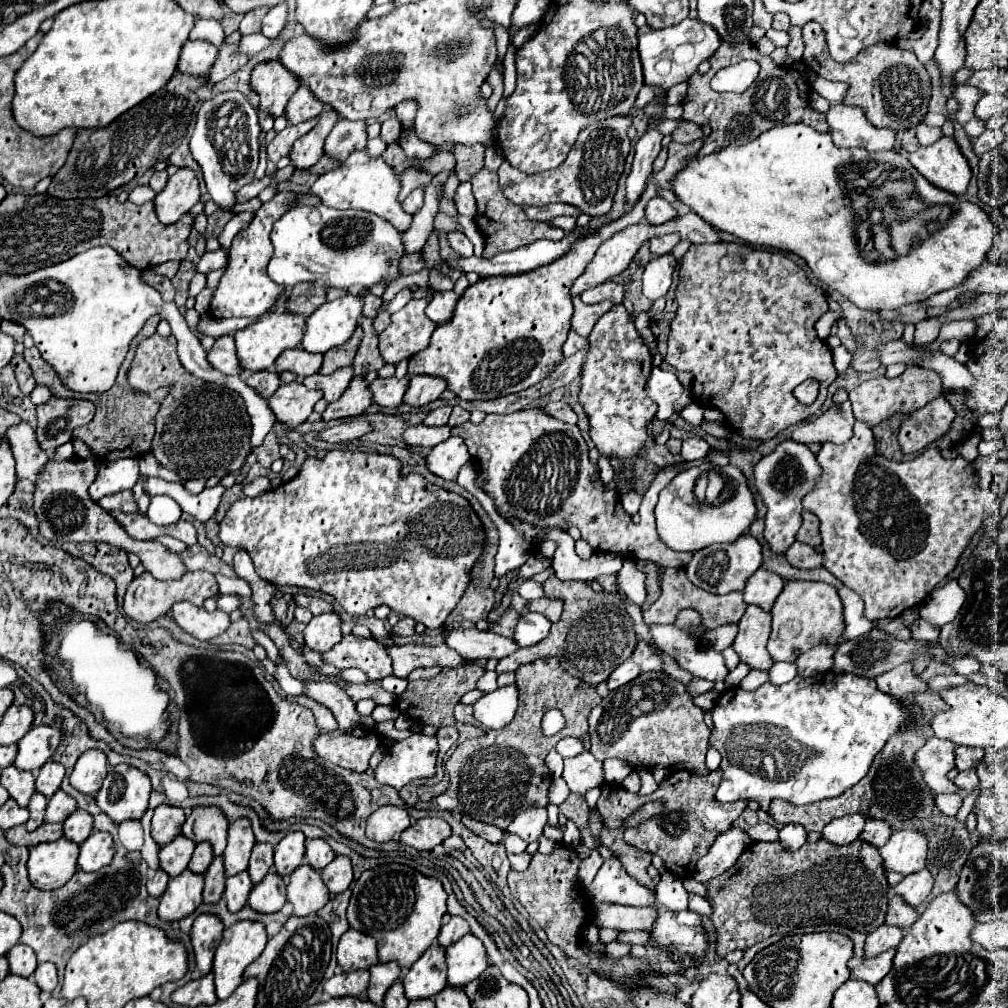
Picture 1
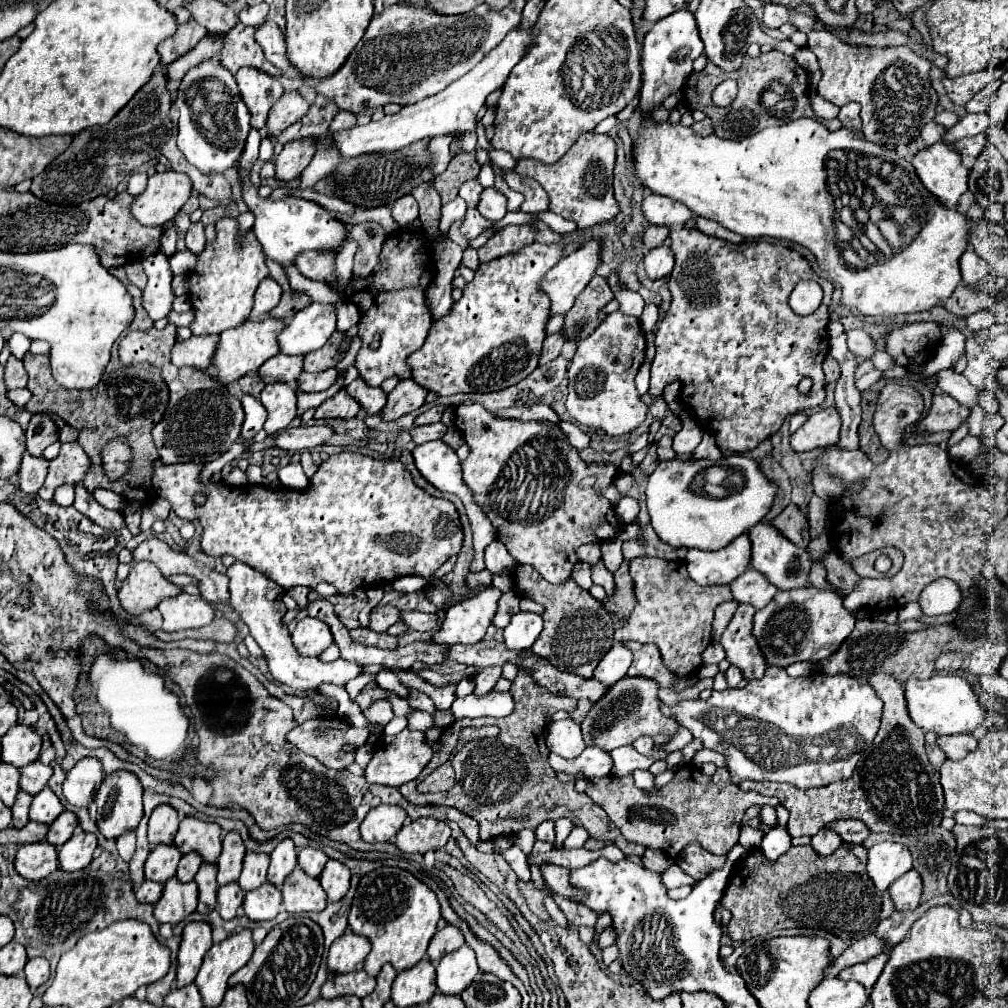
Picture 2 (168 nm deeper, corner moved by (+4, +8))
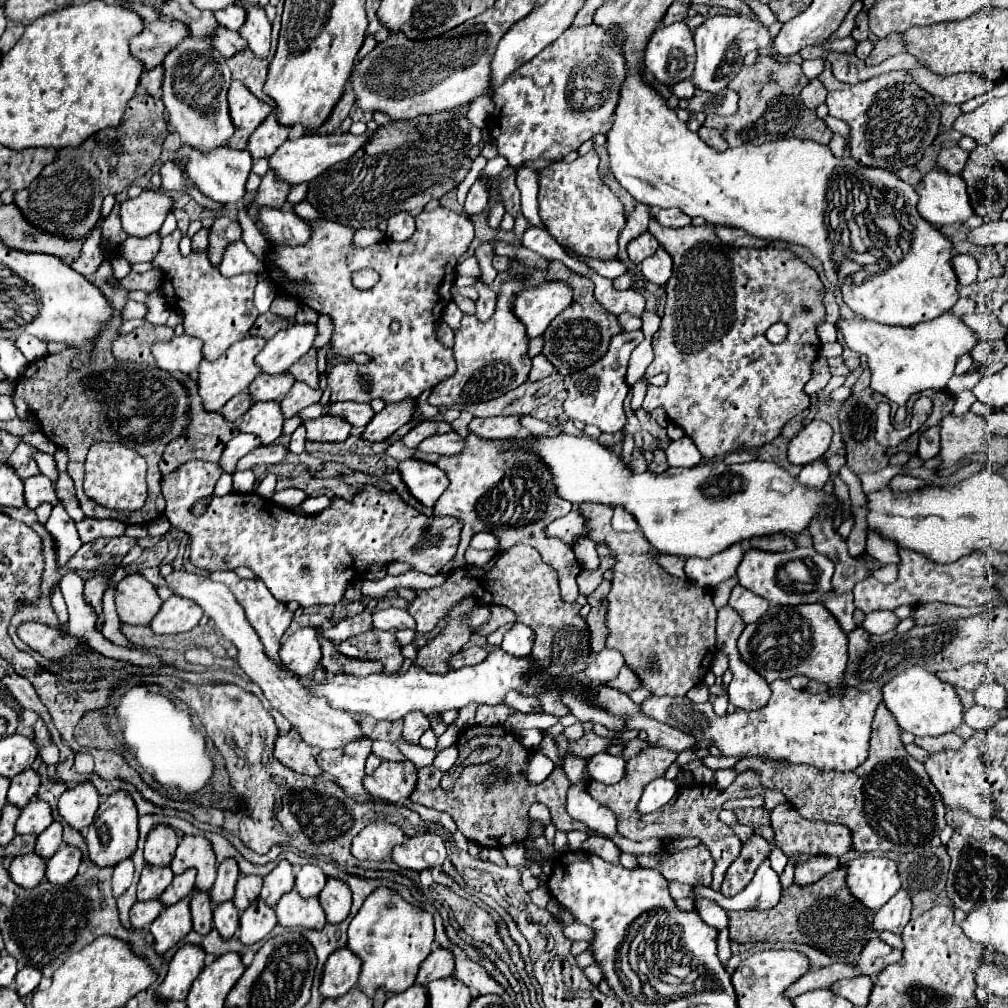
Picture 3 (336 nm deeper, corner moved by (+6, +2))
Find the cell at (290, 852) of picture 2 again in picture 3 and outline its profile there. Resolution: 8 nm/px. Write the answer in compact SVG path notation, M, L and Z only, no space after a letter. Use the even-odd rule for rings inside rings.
M283 859L279 865L263 879L263 889L261 889L261 899L269 905L275 907L277 901L293 889L293 867Z

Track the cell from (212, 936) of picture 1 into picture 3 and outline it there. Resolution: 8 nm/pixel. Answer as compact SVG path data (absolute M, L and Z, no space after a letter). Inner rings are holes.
M183 945L173 955L165 981L155 989L157 997L165 1001L185 1001L191 983L203 969L203 961L203 949L195 949L195 945Z

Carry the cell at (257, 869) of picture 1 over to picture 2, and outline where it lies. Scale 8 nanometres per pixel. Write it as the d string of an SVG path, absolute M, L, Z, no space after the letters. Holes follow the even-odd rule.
M249 851L243 859L243 871L239 877L239 885L243 891L253 891L255 887L265 883L269 867L269 855L267 853L253 853Z

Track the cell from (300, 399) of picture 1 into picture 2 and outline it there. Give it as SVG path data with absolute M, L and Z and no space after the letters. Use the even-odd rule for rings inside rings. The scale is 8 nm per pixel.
M269 383L259 395L261 403L267 409L267 421L265 421L265 431L267 435L277 435L281 433L295 417L297 417L297 397L295 389L287 383Z

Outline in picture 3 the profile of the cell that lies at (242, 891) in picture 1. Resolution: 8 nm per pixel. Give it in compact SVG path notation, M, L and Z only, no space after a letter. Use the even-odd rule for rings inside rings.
M231 901L215 907L213 911L213 927L219 931L221 939L231 939L239 927L239 911Z

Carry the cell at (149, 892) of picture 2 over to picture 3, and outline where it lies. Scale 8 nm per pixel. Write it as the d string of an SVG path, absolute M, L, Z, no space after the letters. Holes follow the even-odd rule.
M155 899L155 901L137 901L131 907L131 927L141 929L145 925L151 925L159 917L161 909L163 909L163 905L161 905L159 899Z

